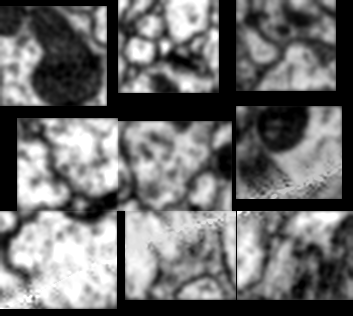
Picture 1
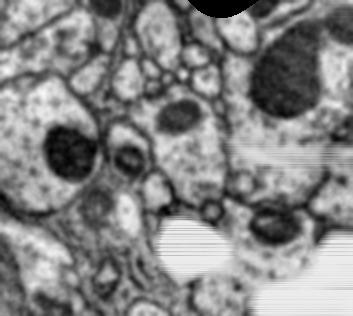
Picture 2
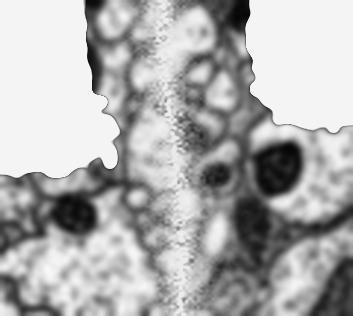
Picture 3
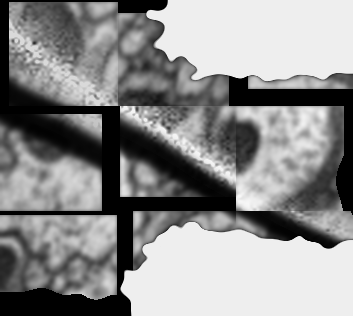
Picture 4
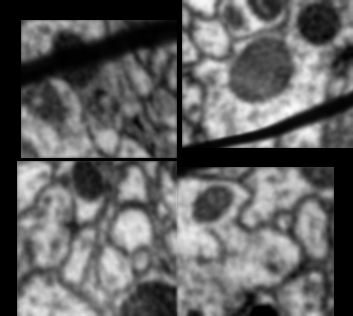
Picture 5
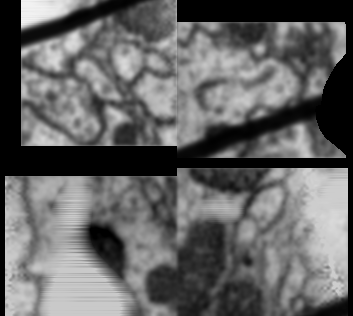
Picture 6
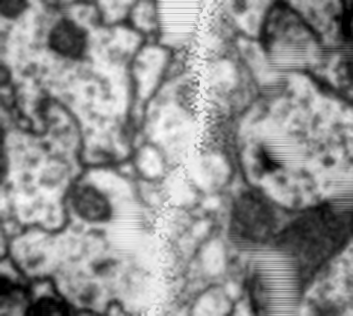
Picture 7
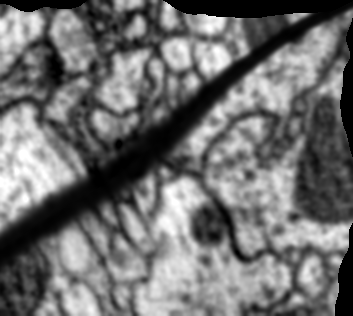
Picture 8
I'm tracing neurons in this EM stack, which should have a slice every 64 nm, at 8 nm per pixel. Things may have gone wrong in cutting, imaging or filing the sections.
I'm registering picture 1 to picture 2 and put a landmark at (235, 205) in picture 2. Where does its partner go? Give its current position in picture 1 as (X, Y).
(123, 204)

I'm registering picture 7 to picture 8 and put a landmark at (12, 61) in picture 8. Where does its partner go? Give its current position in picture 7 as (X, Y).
(310, 25)

